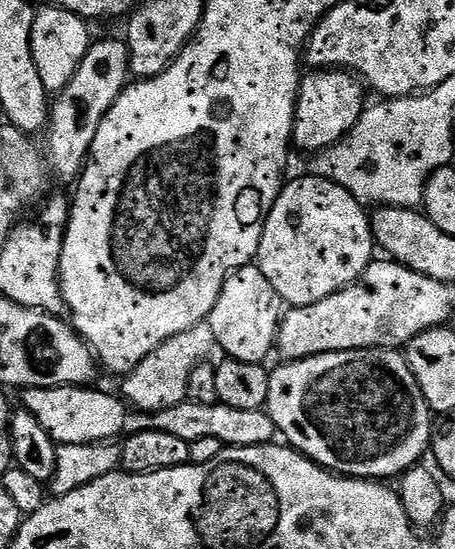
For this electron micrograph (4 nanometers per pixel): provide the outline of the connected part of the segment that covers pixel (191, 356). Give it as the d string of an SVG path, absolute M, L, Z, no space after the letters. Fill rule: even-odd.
M203 322L192 326L192 330L184 330L184 334L176 334L168 338L168 342L156 346L156 350L152 350L140 361L123 379L126 381L122 384L121 395L127 405L135 409L138 407L137 411L142 414L175 408L177 404L188 399L186 391L188 378L192 378L192 370L209 361L213 352L216 352L216 345L210 323Z

